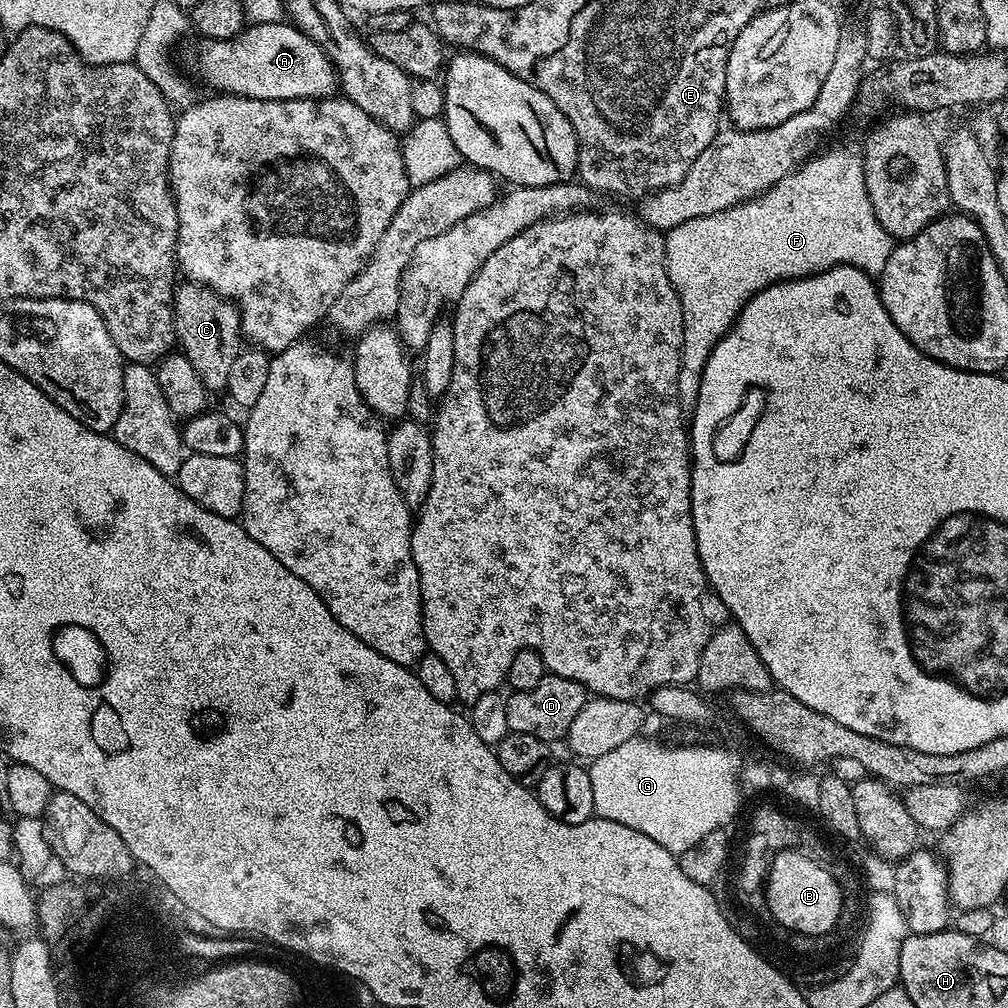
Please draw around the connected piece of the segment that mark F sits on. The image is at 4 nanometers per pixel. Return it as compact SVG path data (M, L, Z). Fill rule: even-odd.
M837 147L822 153L821 156L814 156L805 159L804 163L795 172L791 172L786 178L782 178L782 182L778 182L772 188L767 188L759 196L755 196L750 200L743 200L741 204L735 204L718 213L706 214L702 218L690 218L690 222L682 222L682 226L667 229L664 236L666 266L668 267L668 277L676 291L676 297L680 299L682 322L684 323L684 349L680 351L678 394L680 395L680 405L685 410L696 407L704 367L714 350L714 346L727 334L737 316L740 315L740 311L746 306L746 302L758 295L763 288L768 288L779 280L799 280L801 276L812 276L816 272L825 272L839 264L849 264L855 268L861 268L873 278L879 277L880 271L886 266L888 255L891 254L894 247L894 241L891 234L878 222L878 218L874 220L856 220L856 208L836 208L836 204L820 204L820 188L832 188L832 184L820 184L820 180L848 180L848 172L856 172L856 176L860 176L864 173L864 164L856 164L856 160L852 160L852 156L844 156L844 152L839 152ZM844 160L852 160L852 168L848 168L848 164L844 164Z

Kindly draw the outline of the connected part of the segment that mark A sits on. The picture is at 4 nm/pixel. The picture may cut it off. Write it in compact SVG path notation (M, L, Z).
M291 22L252 24L233 40L209 40L201 45L196 68L217 93L246 100L317 100L337 95L332 59Z

